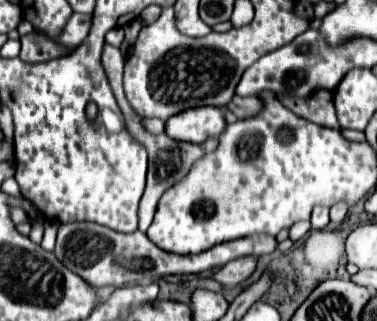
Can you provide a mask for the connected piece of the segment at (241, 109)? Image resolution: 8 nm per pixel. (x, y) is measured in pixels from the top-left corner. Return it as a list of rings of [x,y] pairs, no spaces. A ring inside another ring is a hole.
[[[234,96],[232,102],[228,104],[228,110],[232,110],[232,112],[236,114],[236,118],[256,116],[262,108],[264,108],[264,102],[262,102],[262,98],[258,98],[258,96],[248,96],[248,98]]]

